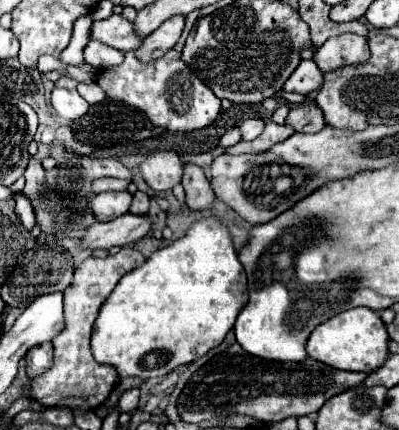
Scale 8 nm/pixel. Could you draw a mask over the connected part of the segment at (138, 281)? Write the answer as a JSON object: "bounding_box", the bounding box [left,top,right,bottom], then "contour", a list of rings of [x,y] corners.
{"bounding_box":[92,217,248,381],"contour":[[[208,217],[194,223],[182,239],[168,243],[154,251],[144,265],[126,273],[110,297],[100,307],[98,319],[92,331],[92,353],[100,365],[112,365],[120,379],[138,377],[148,381],[152,377],[164,377],[180,365],[188,365],[194,359],[206,355],[212,347],[220,345],[226,333],[234,327],[234,321],[248,301],[246,273],[238,261],[236,249],[228,235],[228,229],[220,221]]]}

